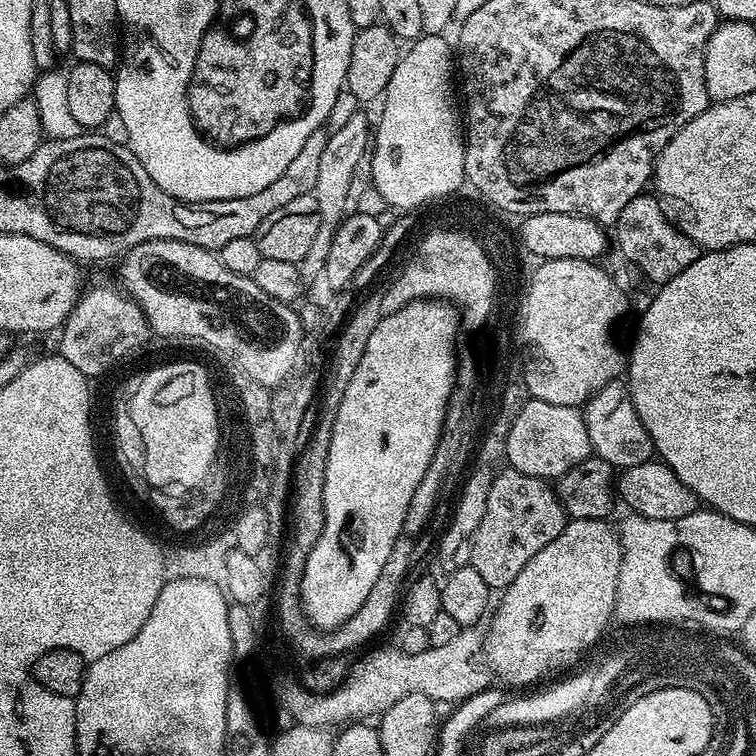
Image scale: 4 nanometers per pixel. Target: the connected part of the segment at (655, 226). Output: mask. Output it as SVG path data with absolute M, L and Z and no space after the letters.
M641 194L626 202L626 210L622 210L614 225L614 244L646 279L659 286L670 282L670 278L678 278L678 274L682 274L682 270L694 263L702 252L683 230L668 221L663 206L659 204L661 201L655 195L648 195Z

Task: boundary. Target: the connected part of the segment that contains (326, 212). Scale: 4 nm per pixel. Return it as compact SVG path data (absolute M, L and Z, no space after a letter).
M364 110L355 112L346 122L346 126L335 129L328 137L326 150L322 150L322 159L320 165L318 165L315 190L312 193L318 202L319 230L314 237L313 245L310 246L308 253L306 253L306 258L298 266L303 281L318 280L323 277L326 257L330 252L330 243L333 241L333 235L337 230L337 226L340 225L348 210L346 197L353 167L355 167L357 159L366 154L369 146L370 124L368 128L368 116L364 113Z

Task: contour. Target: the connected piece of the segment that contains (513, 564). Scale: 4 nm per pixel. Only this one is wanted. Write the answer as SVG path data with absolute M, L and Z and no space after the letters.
M505 467L504 472L497 471L492 478L490 494L486 498L486 514L482 514L482 522L478 522L478 530L474 530L474 542L470 550L470 558L474 570L482 574L489 588L503 590L522 574L522 566L542 550L542 546L550 546L558 534L562 534L566 523L564 507L560 505L560 499L556 496L555 487L547 479L538 476L527 476L518 470Z

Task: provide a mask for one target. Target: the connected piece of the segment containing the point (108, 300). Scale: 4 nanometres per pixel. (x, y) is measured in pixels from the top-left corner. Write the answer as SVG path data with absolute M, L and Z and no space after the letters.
M113 284L85 287L80 293L80 299L72 307L72 313L64 319L58 332L59 355L70 362L74 370L89 378L102 375L115 360L120 360L127 352L142 347L148 336L150 337L148 319L144 317L139 304L127 292Z

